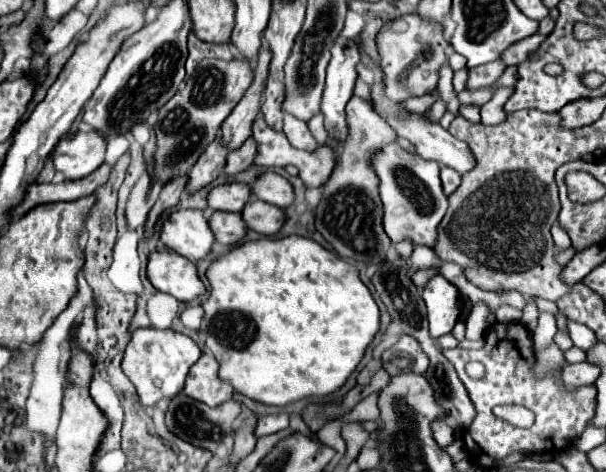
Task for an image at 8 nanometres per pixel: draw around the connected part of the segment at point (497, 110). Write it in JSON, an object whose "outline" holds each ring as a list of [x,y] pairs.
{"outline":[[[499,87],[495,91],[495,95],[491,97],[491,101],[487,101],[483,107],[481,107],[481,123],[485,125],[499,125],[507,119],[507,113],[503,111],[503,105],[505,101],[513,95],[515,87]]]}

